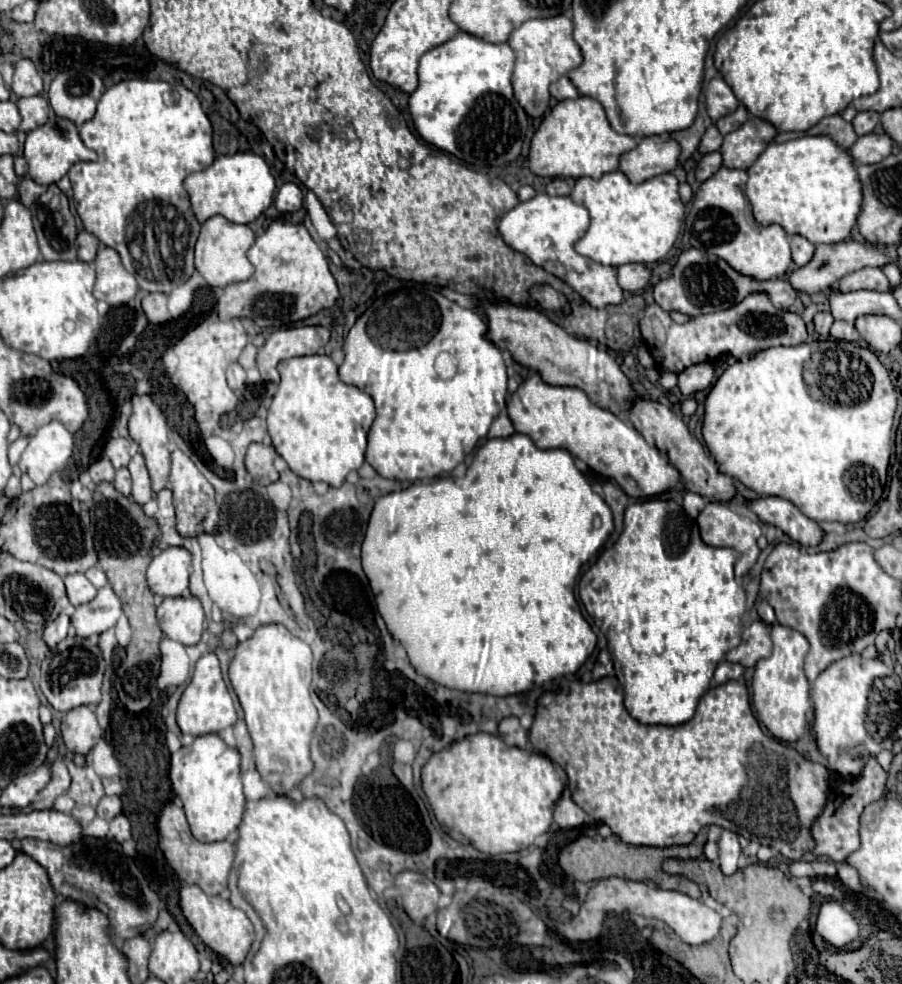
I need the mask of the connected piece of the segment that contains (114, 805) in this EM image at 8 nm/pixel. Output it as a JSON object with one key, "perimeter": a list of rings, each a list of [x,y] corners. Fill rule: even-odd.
{"perimeter":[[[116,795],[114,797],[102,797],[100,803],[98,803],[98,807],[96,807],[96,815],[102,817],[102,819],[106,819],[106,821],[114,819],[120,811],[122,811],[122,801]]]}

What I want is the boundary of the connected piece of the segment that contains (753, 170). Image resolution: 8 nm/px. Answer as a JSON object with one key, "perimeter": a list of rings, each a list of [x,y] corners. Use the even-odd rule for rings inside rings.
{"perimeter":[[[824,135],[770,143],[748,169],[746,195],[760,225],[780,225],[788,235],[802,235],[814,245],[844,241],[862,205],[860,181],[850,155]]]}

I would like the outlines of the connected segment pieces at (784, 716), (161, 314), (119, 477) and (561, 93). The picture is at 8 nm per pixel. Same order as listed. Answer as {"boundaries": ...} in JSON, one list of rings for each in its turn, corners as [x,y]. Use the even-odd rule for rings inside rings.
{"boundaries":[[[[772,623],[770,637],[774,643],[774,651],[770,657],[760,659],[756,663],[754,681],[752,681],[752,701],[760,721],[768,727],[768,731],[782,741],[796,741],[802,737],[806,727],[806,711],[810,709],[810,683],[804,673],[804,659],[808,653],[808,639],[786,625]]],[[[148,293],[142,299],[142,309],[150,323],[166,323],[170,321],[168,313],[168,295],[166,293]]],[[[118,469],[118,471],[116,471],[114,487],[116,487],[122,495],[130,497],[130,473],[128,473],[128,469]]],[[[562,75],[558,81],[554,81],[550,85],[550,95],[556,99],[556,101],[562,101],[562,99],[574,99],[578,97],[578,89],[572,85],[572,81]]]]}

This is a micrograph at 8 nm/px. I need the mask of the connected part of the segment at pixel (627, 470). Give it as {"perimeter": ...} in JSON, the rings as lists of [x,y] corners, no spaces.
{"perimeter":[[[534,373],[508,401],[508,415],[514,429],[528,435],[538,447],[570,451],[596,473],[614,479],[628,497],[660,495],[682,483],[680,471],[668,461],[666,453],[650,447],[624,419],[594,405],[582,389],[554,387]]]}

